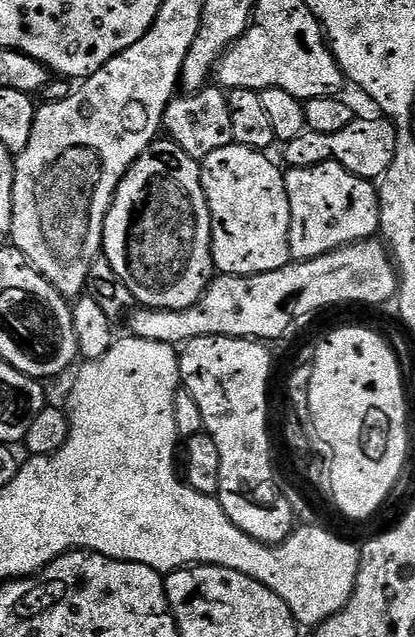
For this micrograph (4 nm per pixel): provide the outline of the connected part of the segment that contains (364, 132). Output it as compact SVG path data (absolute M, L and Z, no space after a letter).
M382 116L374 118L355 117L348 128L331 134L321 134L315 130L296 136L296 140L285 143L286 166L290 168L308 168L321 162L338 162L345 170L361 178L381 179L392 164L392 156L396 156L398 131L393 122Z

